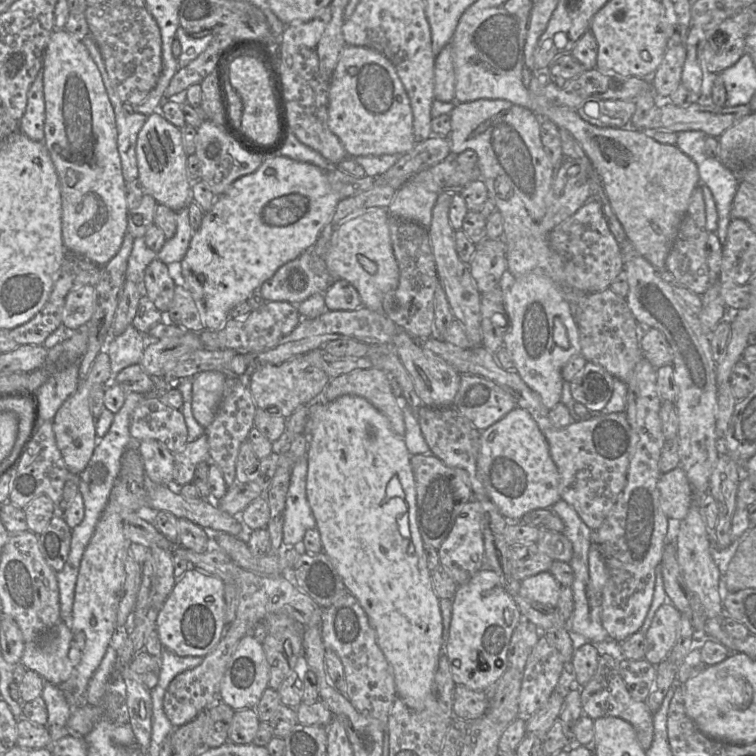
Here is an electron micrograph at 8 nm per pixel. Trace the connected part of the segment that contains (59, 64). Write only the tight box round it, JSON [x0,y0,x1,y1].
[42,30,129,267]

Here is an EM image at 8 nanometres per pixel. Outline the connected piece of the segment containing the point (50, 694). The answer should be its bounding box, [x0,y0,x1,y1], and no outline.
[41,682,71,742]

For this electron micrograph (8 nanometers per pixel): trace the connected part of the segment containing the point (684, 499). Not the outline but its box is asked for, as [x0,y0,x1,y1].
[657,467,693,520]

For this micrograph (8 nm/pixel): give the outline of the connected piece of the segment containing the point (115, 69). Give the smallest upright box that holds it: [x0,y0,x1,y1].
[85,4,162,106]

